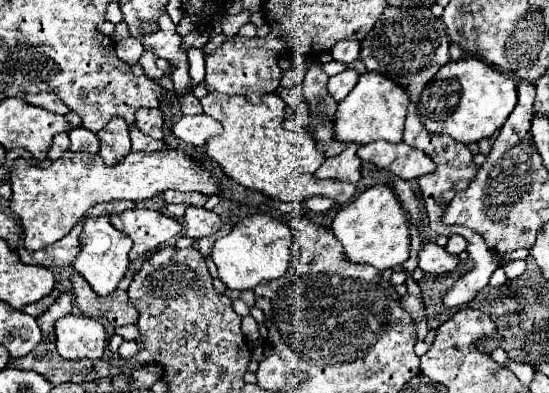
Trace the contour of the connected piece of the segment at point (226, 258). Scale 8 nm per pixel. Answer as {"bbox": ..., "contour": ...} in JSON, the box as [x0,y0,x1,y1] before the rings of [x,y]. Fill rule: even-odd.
{"bbox":[212,214,290,290],"contour":[[[252,214],[240,220],[230,234],[218,238],[212,248],[212,260],[218,266],[218,278],[230,290],[252,290],[266,280],[280,278],[290,266],[290,228],[268,214]]]}

